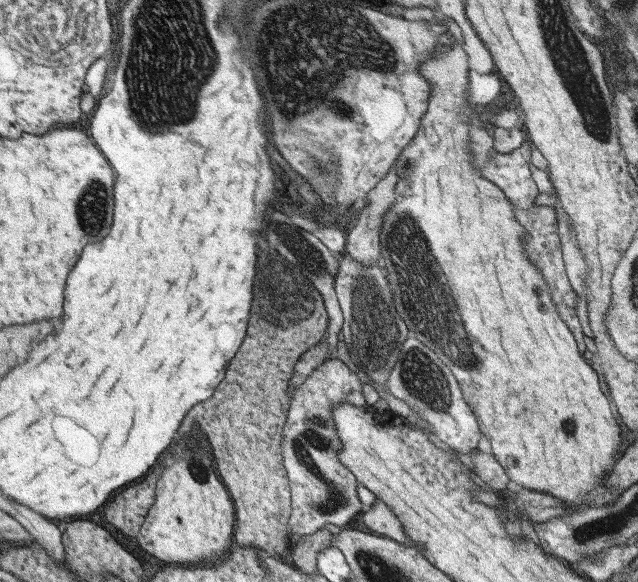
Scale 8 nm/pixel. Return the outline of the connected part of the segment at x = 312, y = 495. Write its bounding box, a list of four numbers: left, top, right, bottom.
[281,356,367,546]

